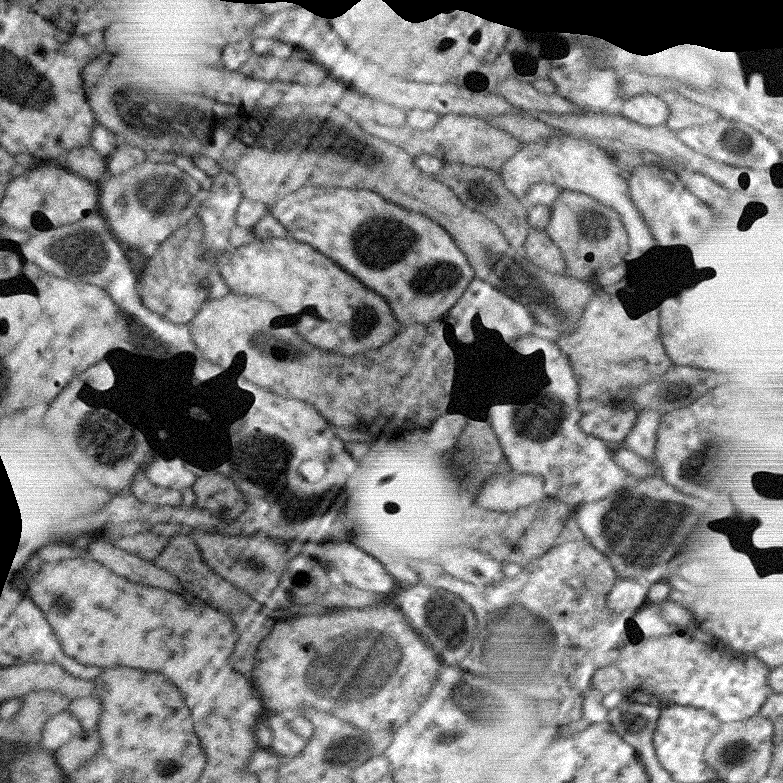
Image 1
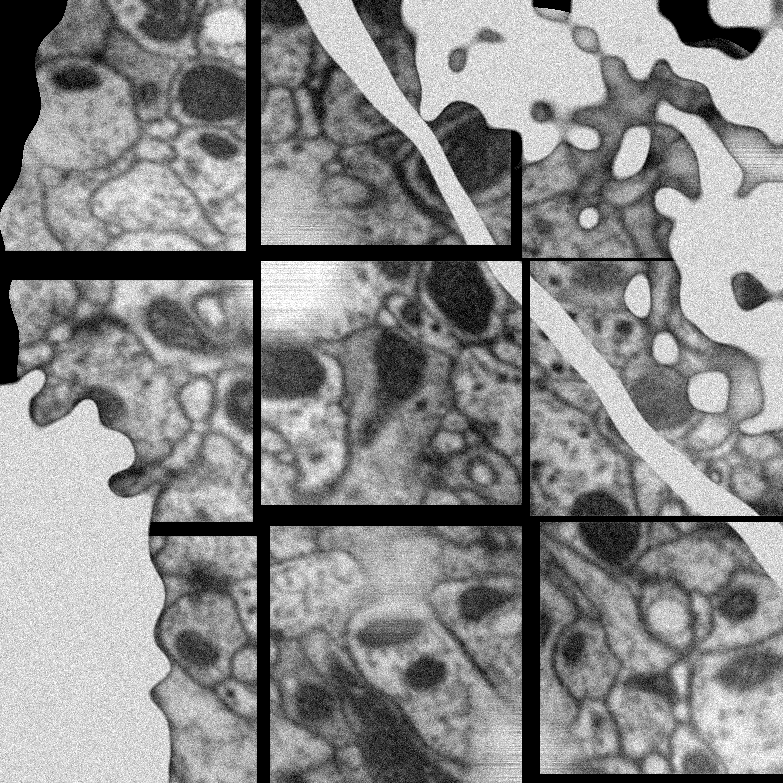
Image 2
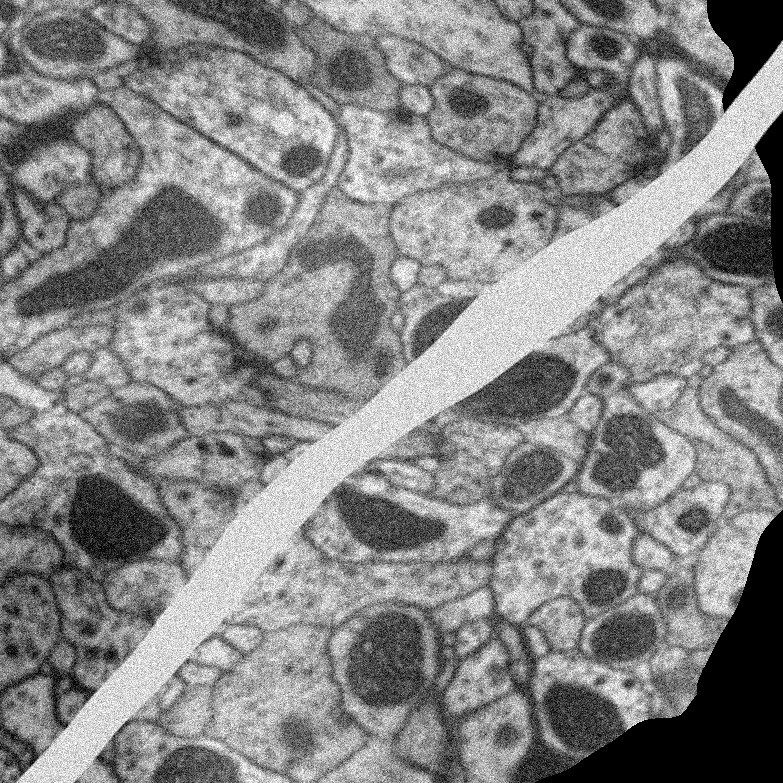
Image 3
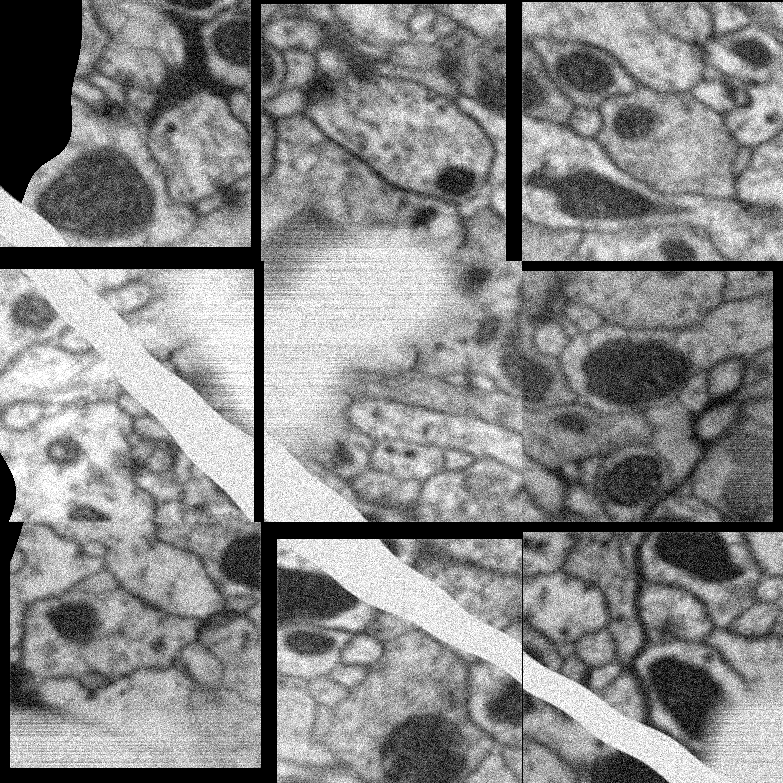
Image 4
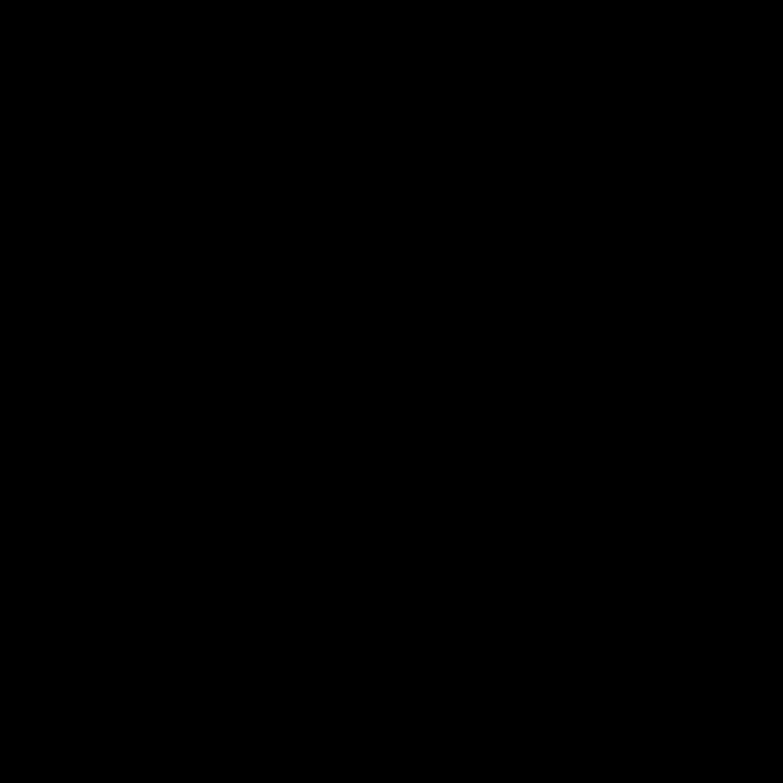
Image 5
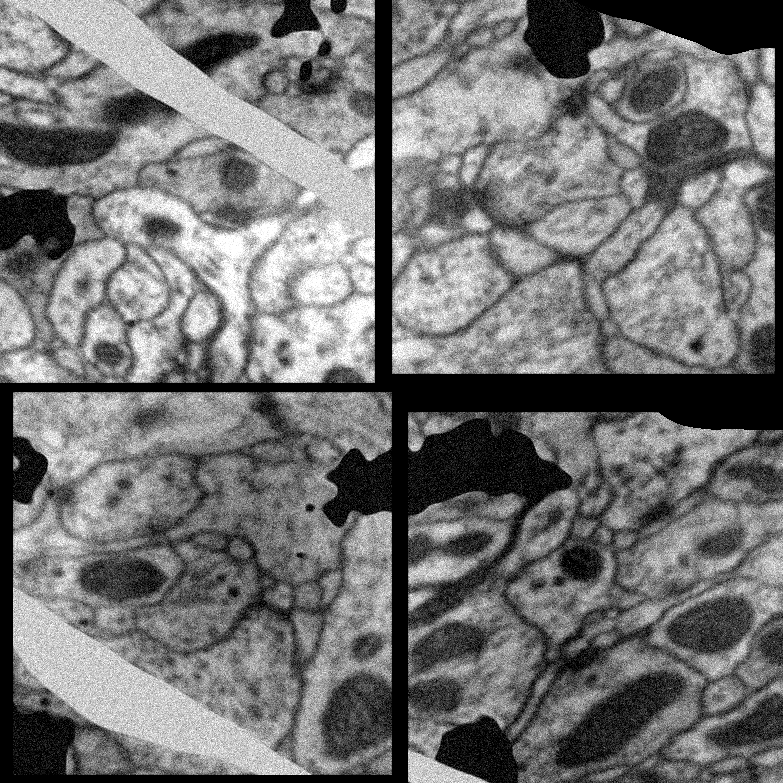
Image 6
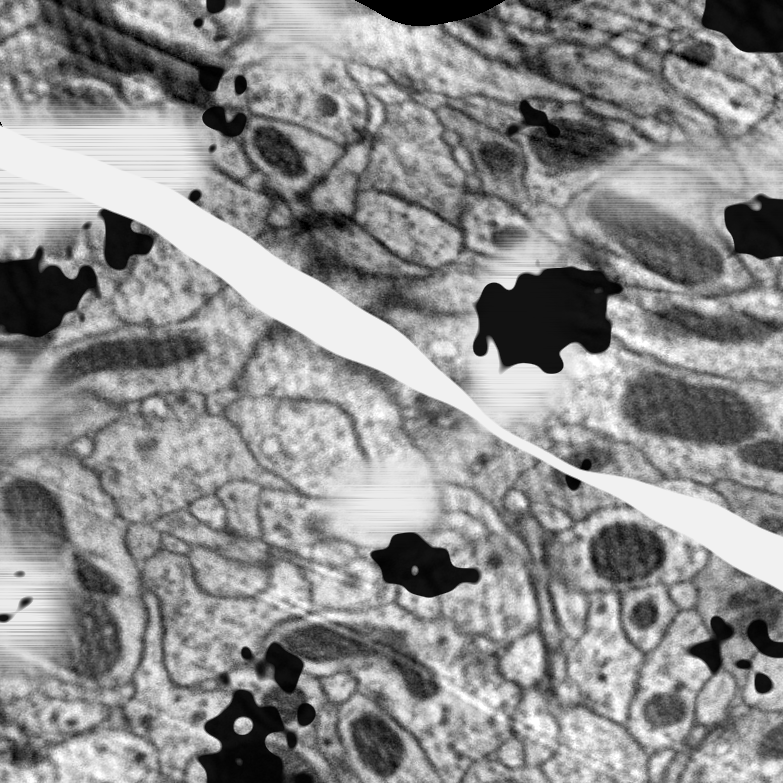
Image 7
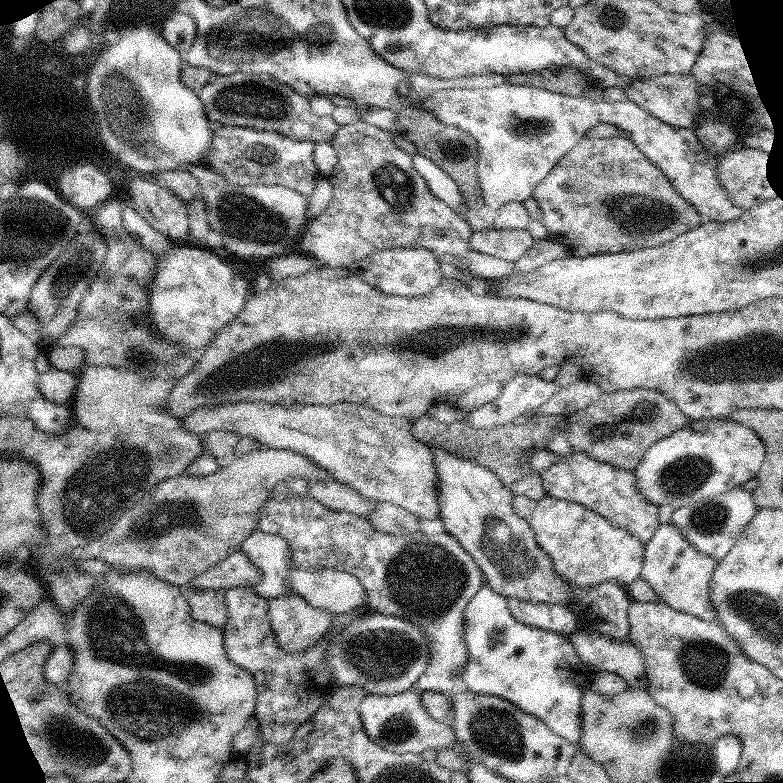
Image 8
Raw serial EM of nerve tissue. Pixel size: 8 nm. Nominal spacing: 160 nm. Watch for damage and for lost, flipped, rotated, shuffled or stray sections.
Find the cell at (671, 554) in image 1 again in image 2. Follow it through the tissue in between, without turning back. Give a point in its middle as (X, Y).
(154, 296)

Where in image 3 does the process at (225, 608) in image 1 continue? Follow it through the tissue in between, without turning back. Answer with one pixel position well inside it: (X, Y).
(84, 396)

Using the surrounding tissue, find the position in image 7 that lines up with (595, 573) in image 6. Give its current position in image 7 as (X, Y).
(686, 80)

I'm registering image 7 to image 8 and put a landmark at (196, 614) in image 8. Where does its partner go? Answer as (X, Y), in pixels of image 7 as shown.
(125, 555)

